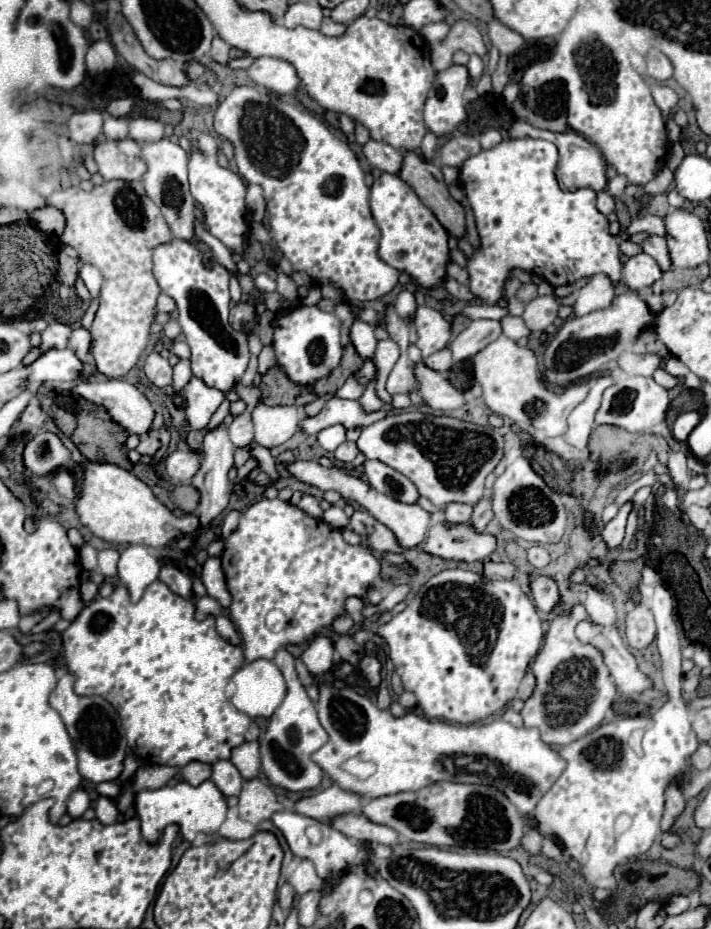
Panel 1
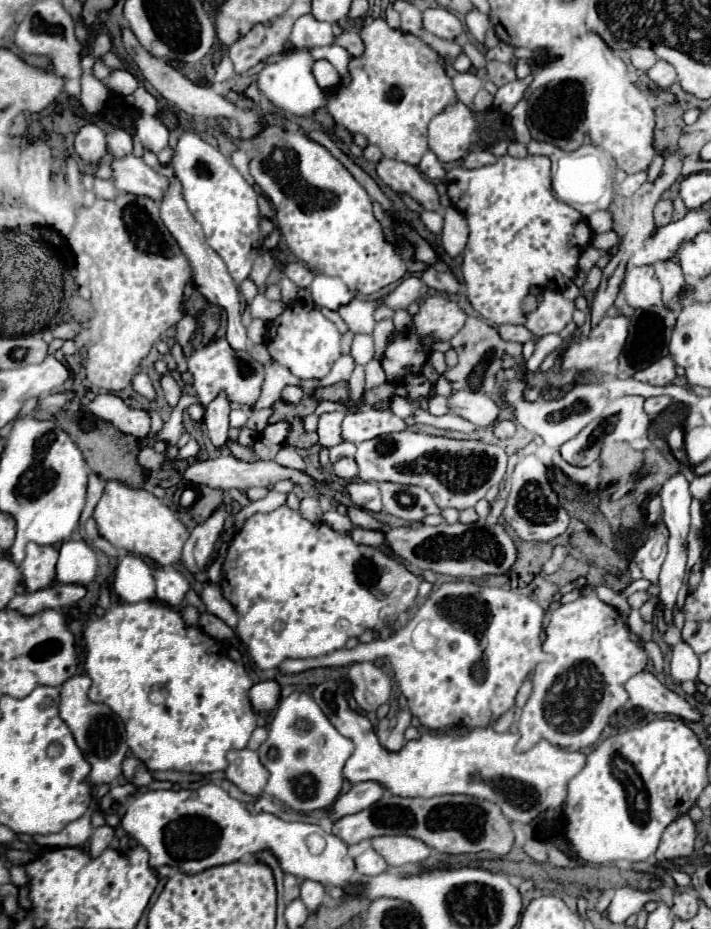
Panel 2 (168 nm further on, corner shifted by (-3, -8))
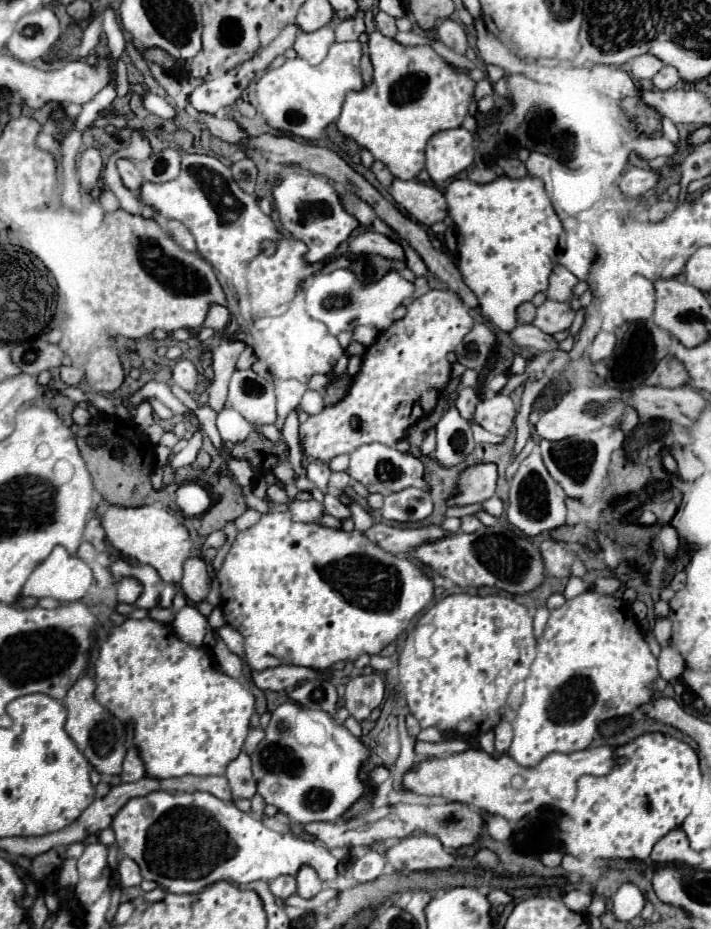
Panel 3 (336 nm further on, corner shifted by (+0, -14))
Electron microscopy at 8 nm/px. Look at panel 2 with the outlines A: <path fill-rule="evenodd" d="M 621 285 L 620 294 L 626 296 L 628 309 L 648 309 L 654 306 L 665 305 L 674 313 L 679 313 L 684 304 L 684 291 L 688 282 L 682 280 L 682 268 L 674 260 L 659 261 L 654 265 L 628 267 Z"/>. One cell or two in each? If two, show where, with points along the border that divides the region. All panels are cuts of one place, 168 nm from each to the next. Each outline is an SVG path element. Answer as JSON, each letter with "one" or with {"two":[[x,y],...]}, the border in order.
{"A":{"two":[[653,265],[654,273],[660,284],[660,295],[663,304]]}}

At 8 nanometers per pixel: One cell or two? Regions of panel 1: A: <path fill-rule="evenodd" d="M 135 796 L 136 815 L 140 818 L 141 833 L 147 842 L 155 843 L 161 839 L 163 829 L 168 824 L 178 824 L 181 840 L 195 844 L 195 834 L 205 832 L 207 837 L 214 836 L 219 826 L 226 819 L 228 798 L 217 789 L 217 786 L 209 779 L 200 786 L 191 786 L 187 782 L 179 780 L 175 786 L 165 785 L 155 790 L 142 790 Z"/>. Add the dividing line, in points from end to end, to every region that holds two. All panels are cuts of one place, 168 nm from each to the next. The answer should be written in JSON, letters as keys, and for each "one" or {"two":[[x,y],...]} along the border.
{"A":"one"}

